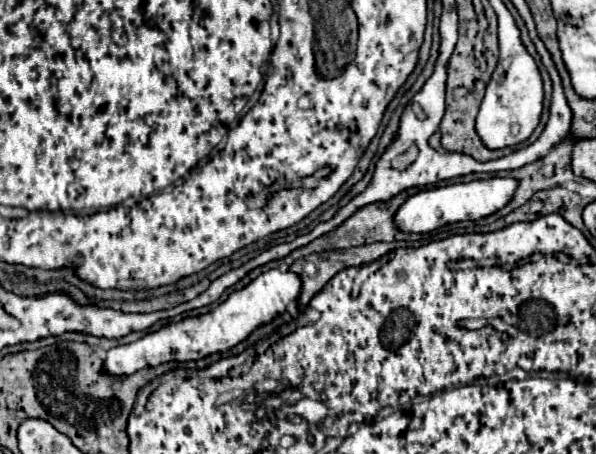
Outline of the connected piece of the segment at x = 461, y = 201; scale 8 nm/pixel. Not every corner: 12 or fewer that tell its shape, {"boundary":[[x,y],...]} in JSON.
{"boundary":[[482,179],[410,197],[396,213],[408,233],[476,221],[502,209],[514,179]]}

